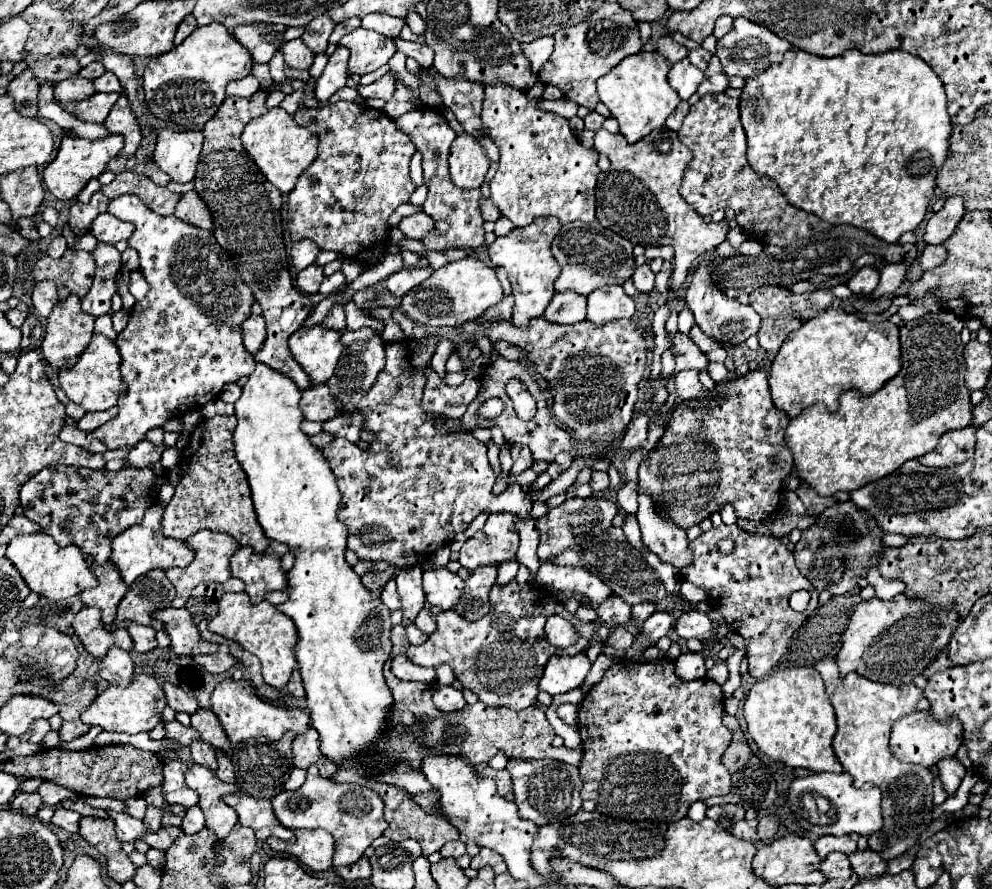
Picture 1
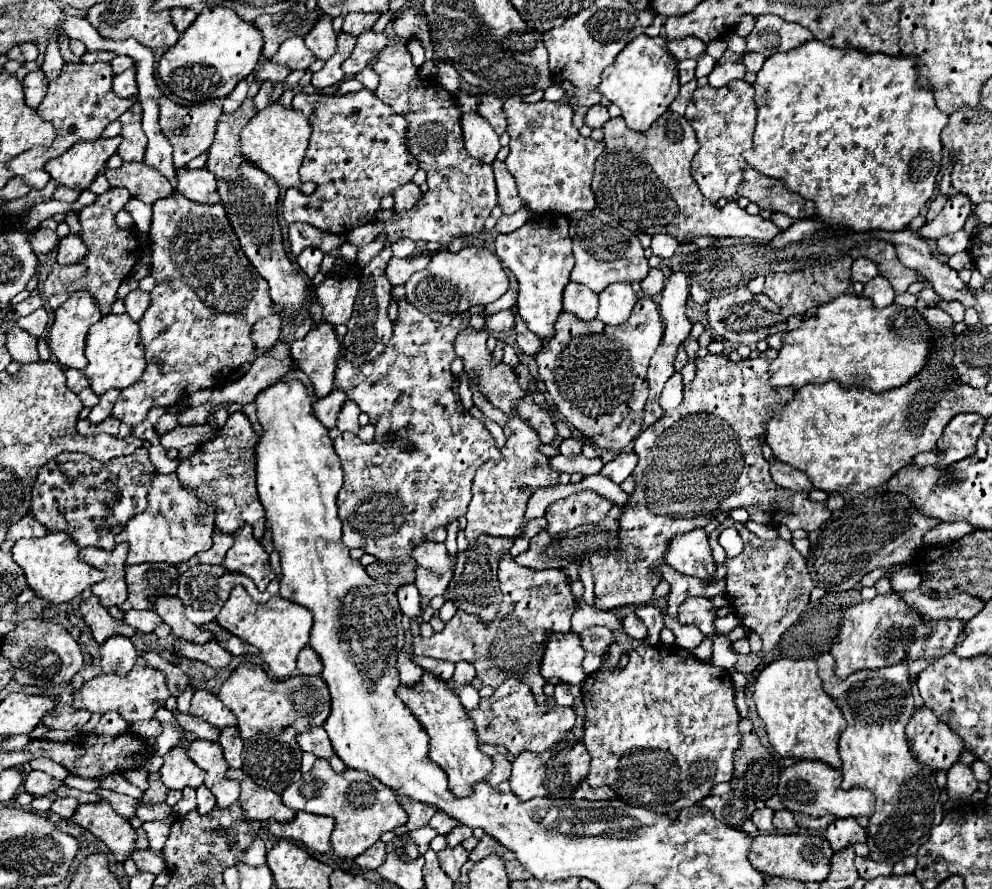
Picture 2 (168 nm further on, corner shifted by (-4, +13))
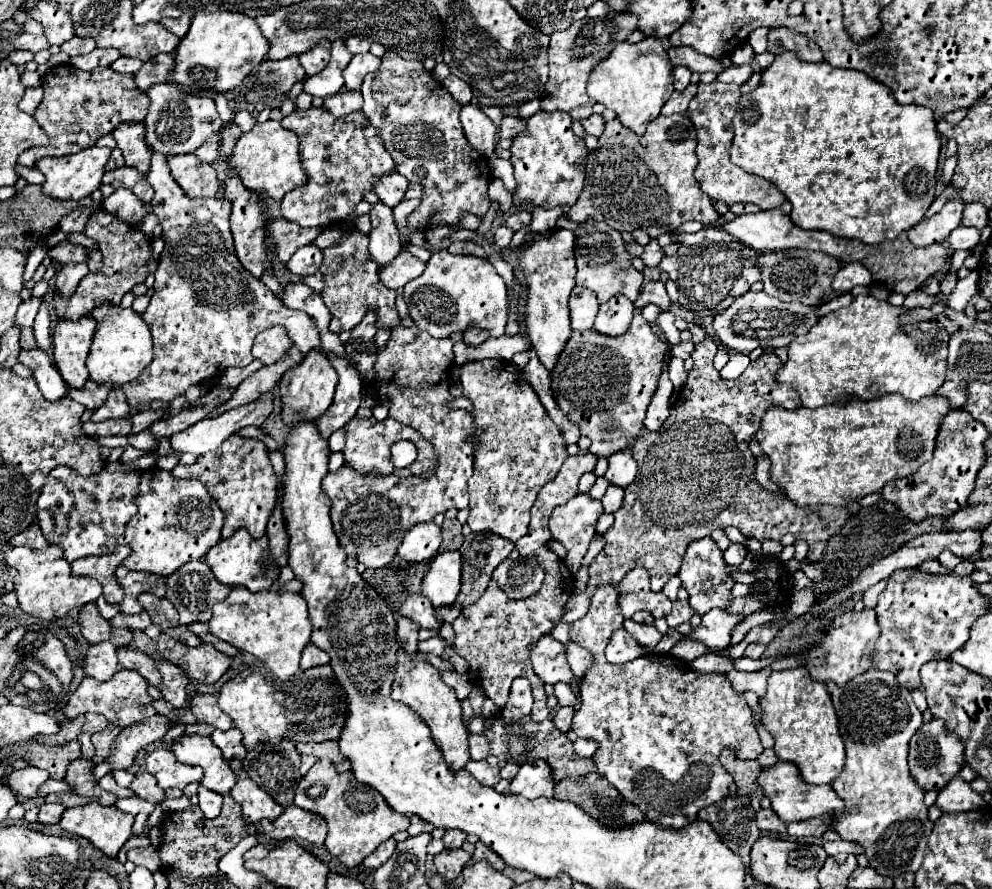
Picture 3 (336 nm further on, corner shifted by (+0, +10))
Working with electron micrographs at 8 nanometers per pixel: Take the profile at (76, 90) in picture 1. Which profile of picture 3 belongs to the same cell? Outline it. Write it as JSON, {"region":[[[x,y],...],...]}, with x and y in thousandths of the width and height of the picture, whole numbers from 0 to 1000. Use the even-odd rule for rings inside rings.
{"region":[[[58,72],[58,74],[52,74],[42,85],[42,99],[44,99],[44,112],[40,115],[34,133],[46,146],[50,162],[42,164],[42,166],[32,166],[32,169],[26,169],[24,173],[20,173],[18,184],[22,184],[22,187],[34,187],[36,180],[40,180],[44,175],[77,173],[85,166],[95,164],[99,155],[111,151],[119,139],[143,137],[149,126],[149,108],[141,106],[141,101],[137,101],[135,85],[133,83],[119,83],[113,76],[95,76],[93,81],[85,81],[85,79],[75,76],[73,72]]]}

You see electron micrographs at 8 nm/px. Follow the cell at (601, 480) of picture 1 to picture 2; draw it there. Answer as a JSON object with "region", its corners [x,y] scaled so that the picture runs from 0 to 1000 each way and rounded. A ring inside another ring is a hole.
{"region":[[[625,510],[619,519],[615,519],[615,521],[611,521],[609,525],[607,525],[607,530],[605,530],[605,534],[609,534],[609,537],[613,537],[613,539],[617,539],[619,543],[627,543],[637,530],[639,530],[639,525],[641,525],[641,521],[643,521],[643,514],[641,514],[641,510]]]}

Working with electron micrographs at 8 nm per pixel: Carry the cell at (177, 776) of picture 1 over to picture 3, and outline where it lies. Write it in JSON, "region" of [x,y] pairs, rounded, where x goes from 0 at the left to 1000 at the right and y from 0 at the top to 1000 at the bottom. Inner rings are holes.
{"region":[[[155,844],[147,853],[147,868],[157,873],[161,886],[185,886],[192,880],[204,877],[202,862],[190,862],[175,853],[171,844]]]}

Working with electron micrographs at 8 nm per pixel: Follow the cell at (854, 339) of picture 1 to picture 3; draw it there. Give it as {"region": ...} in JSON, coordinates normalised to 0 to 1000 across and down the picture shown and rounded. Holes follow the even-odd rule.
{"region":[[[865,333],[855,346],[847,346],[827,358],[827,362],[806,382],[794,389],[794,407],[784,416],[784,430],[796,432],[810,459],[827,459],[831,454],[855,450],[883,450],[891,443],[909,443],[913,450],[942,445],[954,425],[958,376],[946,364],[946,355],[938,346],[899,344],[881,333]]]}

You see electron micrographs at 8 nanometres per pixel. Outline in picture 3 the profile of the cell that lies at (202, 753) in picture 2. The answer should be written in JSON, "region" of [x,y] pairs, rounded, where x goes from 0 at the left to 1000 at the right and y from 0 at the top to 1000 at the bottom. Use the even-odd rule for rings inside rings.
{"region":[[[183,828],[173,837],[173,846],[185,859],[204,862],[206,872],[202,882],[210,889],[230,893],[238,882],[238,871],[210,828]]]}

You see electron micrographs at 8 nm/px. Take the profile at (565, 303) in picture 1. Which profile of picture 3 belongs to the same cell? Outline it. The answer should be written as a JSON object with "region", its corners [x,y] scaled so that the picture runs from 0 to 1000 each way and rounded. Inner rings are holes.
{"region":[[[581,322],[575,333],[575,358],[579,371],[595,371],[599,367],[599,358],[603,351],[603,335],[593,324]]]}

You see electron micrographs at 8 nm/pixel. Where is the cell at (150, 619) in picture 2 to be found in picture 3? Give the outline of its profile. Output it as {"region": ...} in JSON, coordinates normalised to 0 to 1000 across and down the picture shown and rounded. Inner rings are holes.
{"region":[[[143,686],[141,691],[137,691],[137,693],[129,693],[129,691],[123,691],[123,688],[119,688],[113,697],[111,697],[111,702],[113,704],[117,704],[117,706],[131,706],[131,709],[145,709],[145,706],[149,706],[151,702],[153,702],[153,697],[151,697],[151,693]]]}

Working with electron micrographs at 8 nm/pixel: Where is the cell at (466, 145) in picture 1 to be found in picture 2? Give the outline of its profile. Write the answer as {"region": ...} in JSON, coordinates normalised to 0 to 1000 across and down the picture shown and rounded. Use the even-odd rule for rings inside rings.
{"region":[[[480,125],[466,129],[466,150],[472,174],[478,174],[480,179],[492,186],[500,179],[500,172],[504,170],[502,152],[494,143],[494,138],[486,134]]]}

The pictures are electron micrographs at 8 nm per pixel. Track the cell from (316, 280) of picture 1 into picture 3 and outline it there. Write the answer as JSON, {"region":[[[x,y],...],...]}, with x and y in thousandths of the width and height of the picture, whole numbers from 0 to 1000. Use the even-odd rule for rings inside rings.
{"region":[[[310,274],[296,283],[296,288],[290,292],[288,301],[300,310],[310,310],[310,308],[321,306],[323,297],[325,297],[325,281],[317,274]]]}

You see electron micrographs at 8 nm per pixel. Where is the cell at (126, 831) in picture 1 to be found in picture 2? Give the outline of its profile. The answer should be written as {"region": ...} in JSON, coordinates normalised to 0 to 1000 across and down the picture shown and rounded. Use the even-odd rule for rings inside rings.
{"region":[[[97,888],[97,892],[99,892],[105,901],[109,901],[109,903],[115,908],[115,912],[121,915],[125,921],[135,919],[137,908],[141,906],[139,899],[129,897],[129,894],[121,894],[121,892],[115,892],[115,890],[109,890],[109,888]]]}

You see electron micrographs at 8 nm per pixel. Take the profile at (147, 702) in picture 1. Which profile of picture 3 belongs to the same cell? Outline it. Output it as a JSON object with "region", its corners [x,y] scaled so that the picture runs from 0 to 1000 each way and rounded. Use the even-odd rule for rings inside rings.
{"region":[[[121,754],[117,760],[113,760],[107,767],[99,767],[87,760],[83,769],[77,774],[77,778],[69,785],[65,794],[65,803],[69,808],[79,808],[81,803],[87,801],[103,803],[109,810],[109,814],[115,819],[127,819],[157,803],[157,799],[153,796],[153,783],[149,781],[149,767],[141,758],[137,758],[137,754]]]}

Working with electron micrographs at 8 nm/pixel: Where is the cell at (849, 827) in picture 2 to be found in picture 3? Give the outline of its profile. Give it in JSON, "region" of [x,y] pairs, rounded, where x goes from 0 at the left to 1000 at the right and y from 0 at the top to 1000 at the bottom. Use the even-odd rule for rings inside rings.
{"region":[[[835,934],[829,940],[829,952],[835,958],[835,963],[839,963],[843,970],[851,970],[857,961],[871,961],[871,954],[867,949],[853,947],[853,945],[845,943],[845,938],[839,934]]]}

